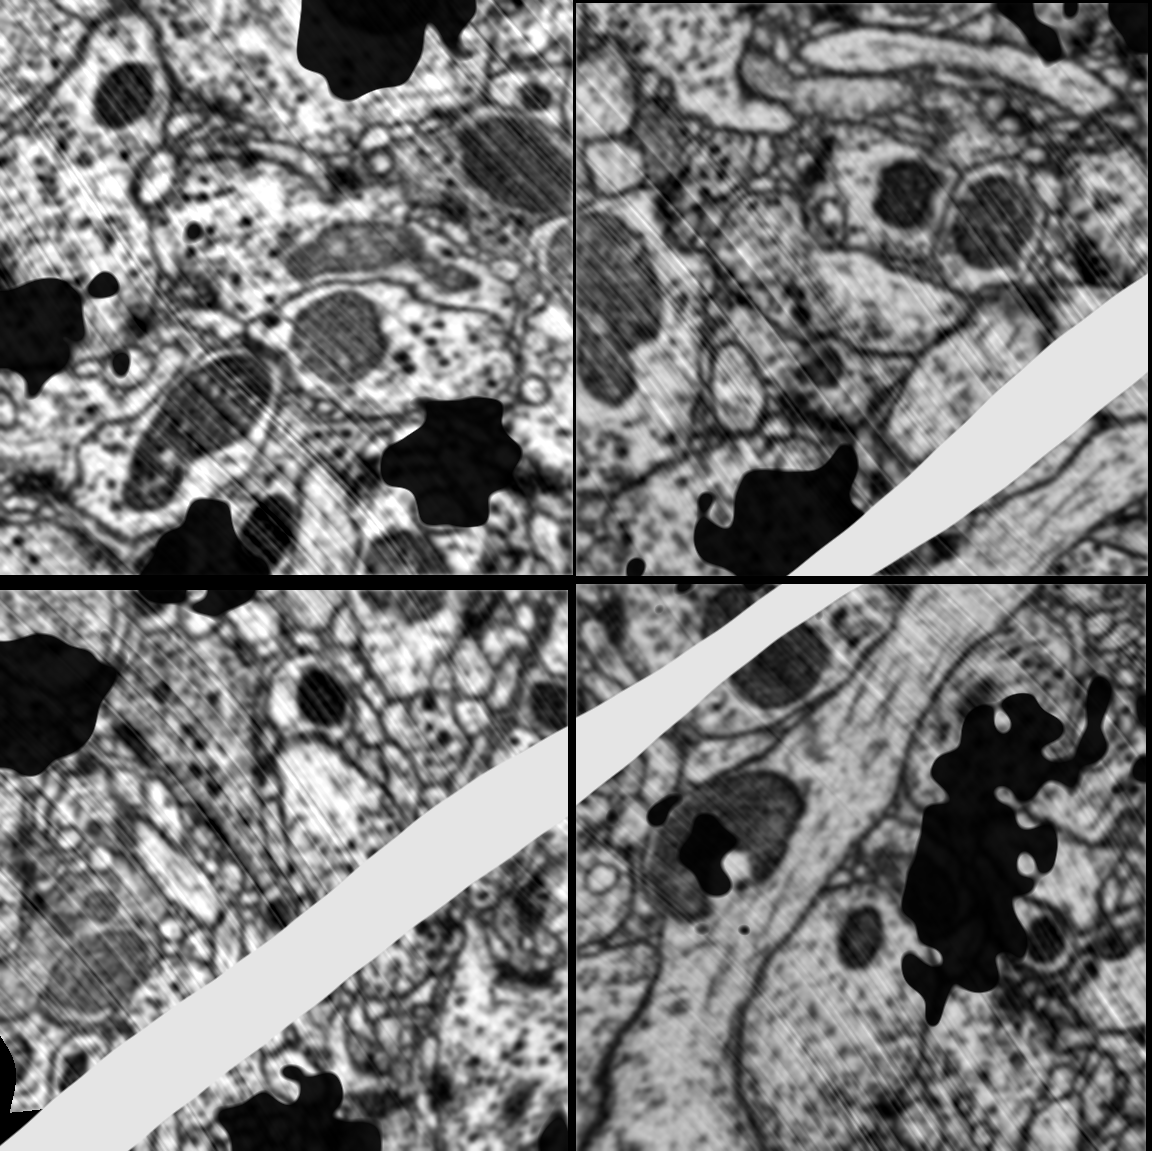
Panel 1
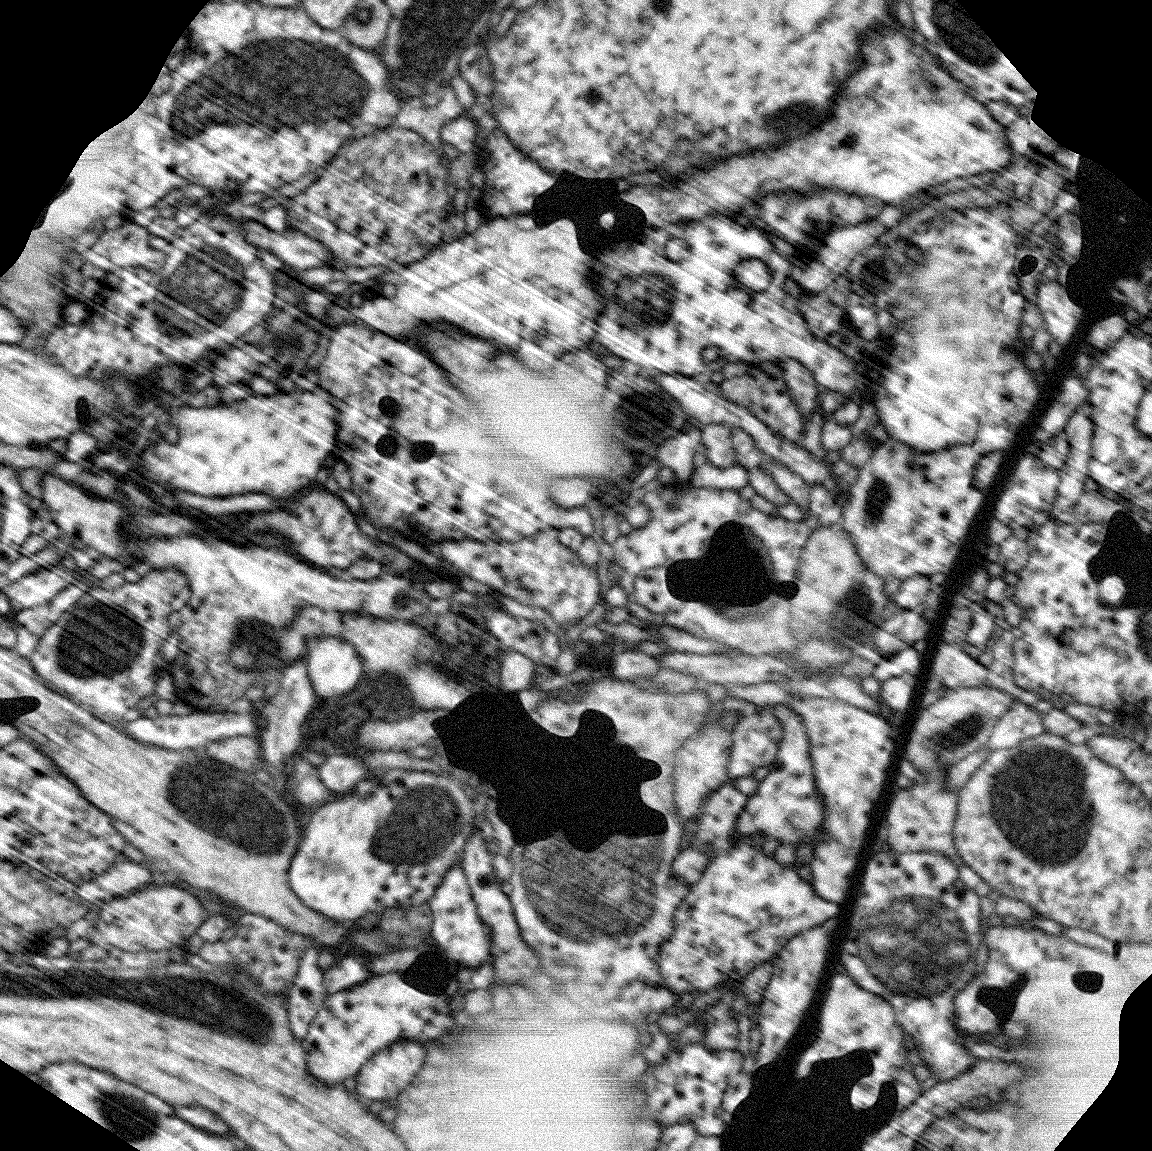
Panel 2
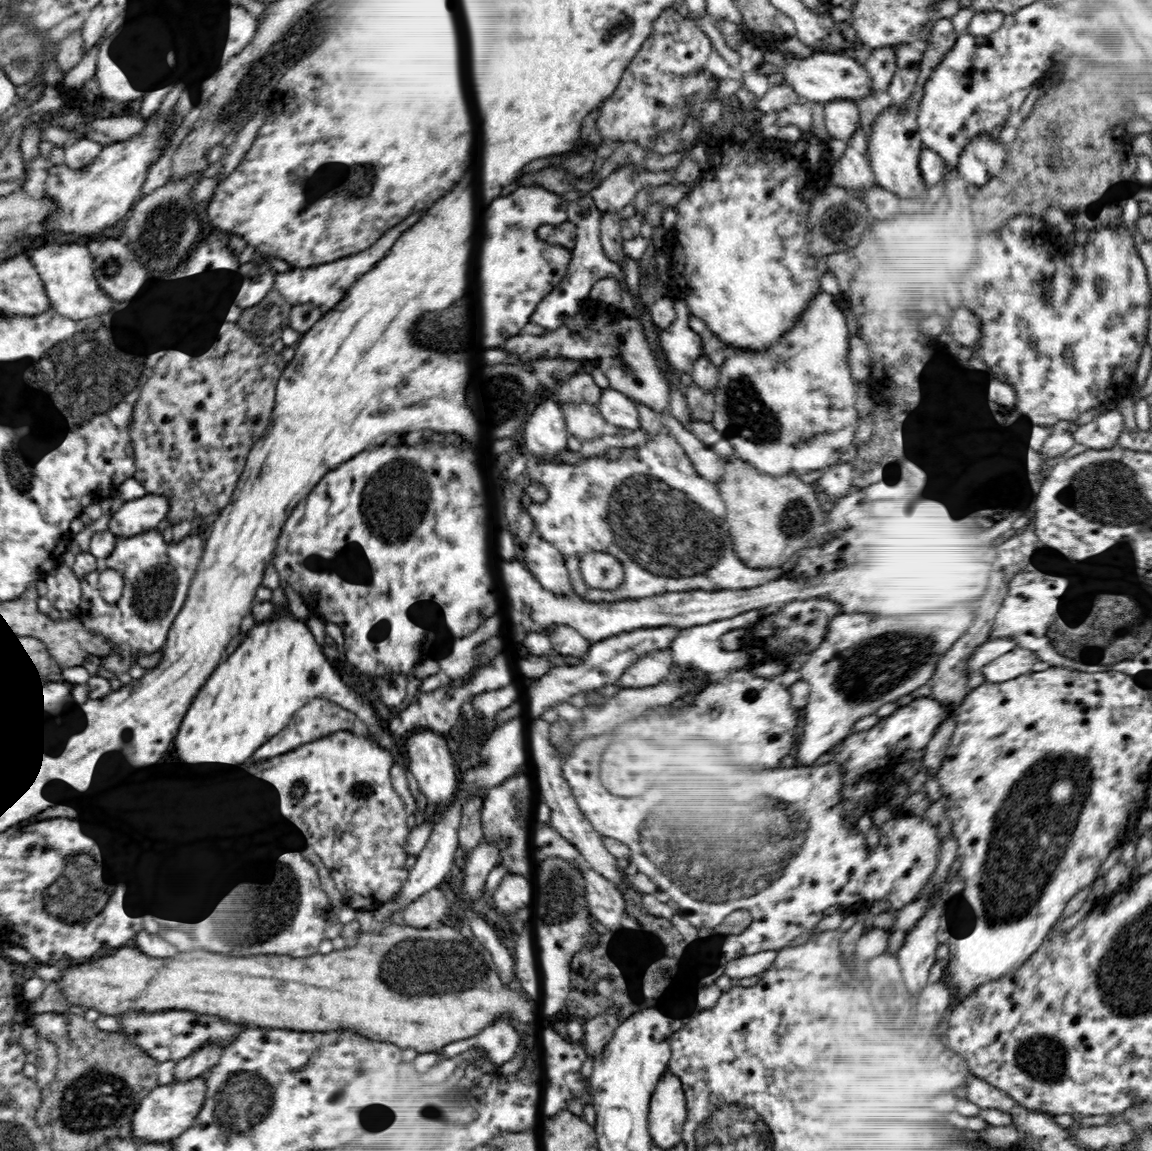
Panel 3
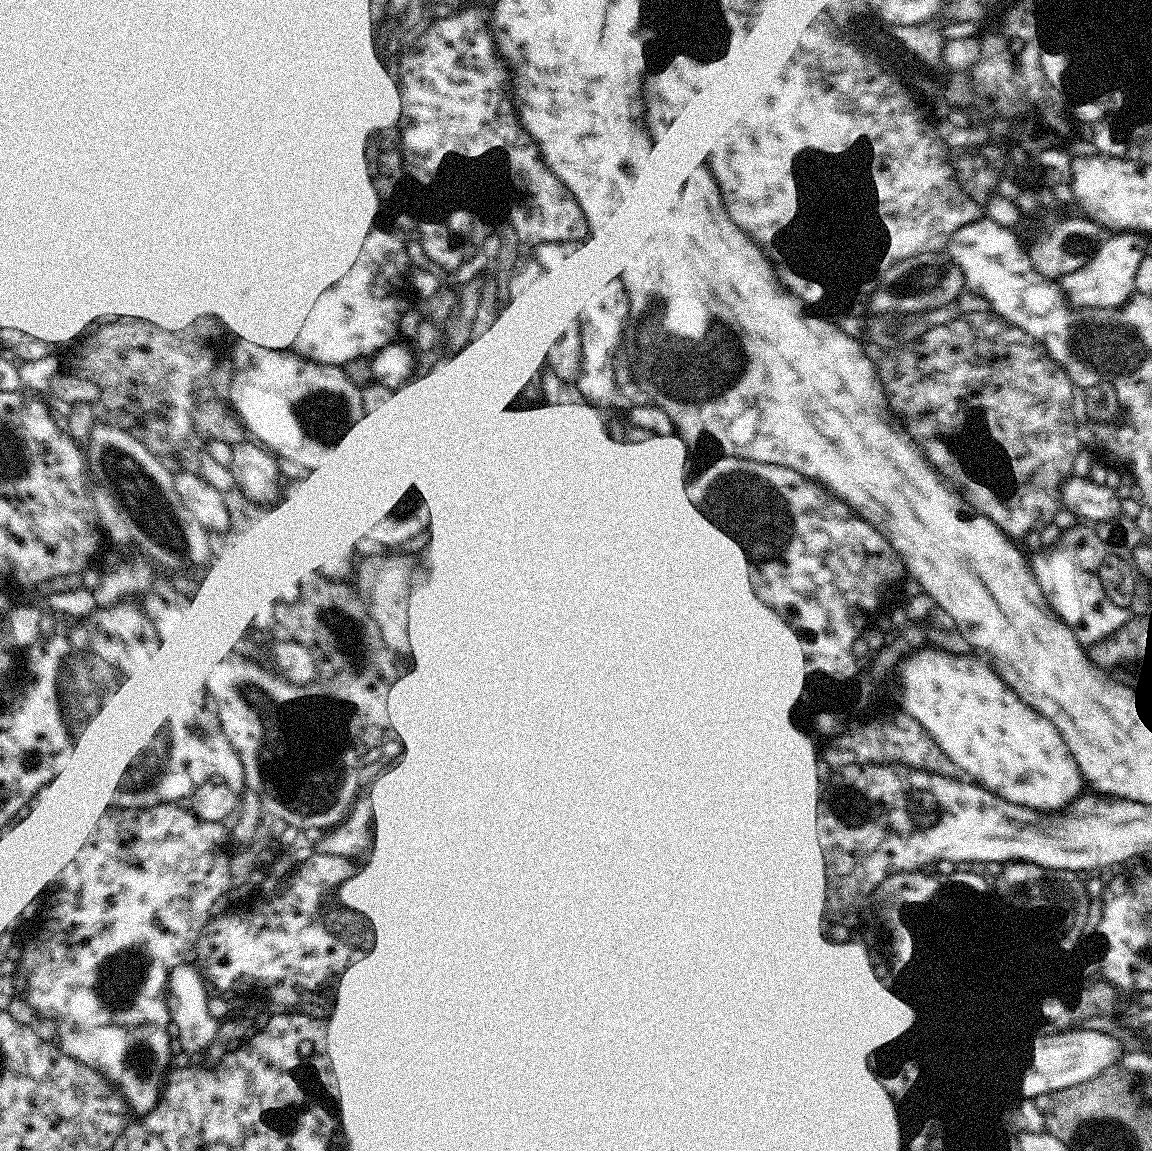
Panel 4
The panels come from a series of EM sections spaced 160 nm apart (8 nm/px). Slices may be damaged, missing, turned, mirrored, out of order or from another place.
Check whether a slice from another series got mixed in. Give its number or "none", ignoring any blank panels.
none

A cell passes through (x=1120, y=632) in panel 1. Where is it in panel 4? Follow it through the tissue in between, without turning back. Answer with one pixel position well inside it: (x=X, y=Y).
(x=1094, y=503)

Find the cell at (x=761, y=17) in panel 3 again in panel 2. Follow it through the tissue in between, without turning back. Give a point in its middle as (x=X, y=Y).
(x=1075, y=234)

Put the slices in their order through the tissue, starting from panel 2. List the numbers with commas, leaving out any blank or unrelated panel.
2, 3, 4, 1

